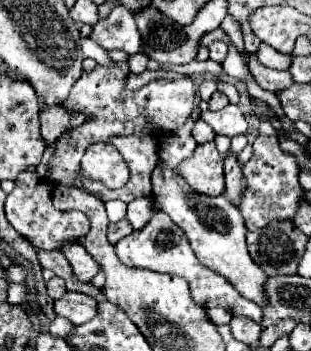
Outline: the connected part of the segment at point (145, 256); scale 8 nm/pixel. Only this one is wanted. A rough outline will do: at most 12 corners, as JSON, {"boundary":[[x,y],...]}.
{"boundary":[[157,212],[115,244],[129,268],[181,276],[197,306],[257,316]]}

